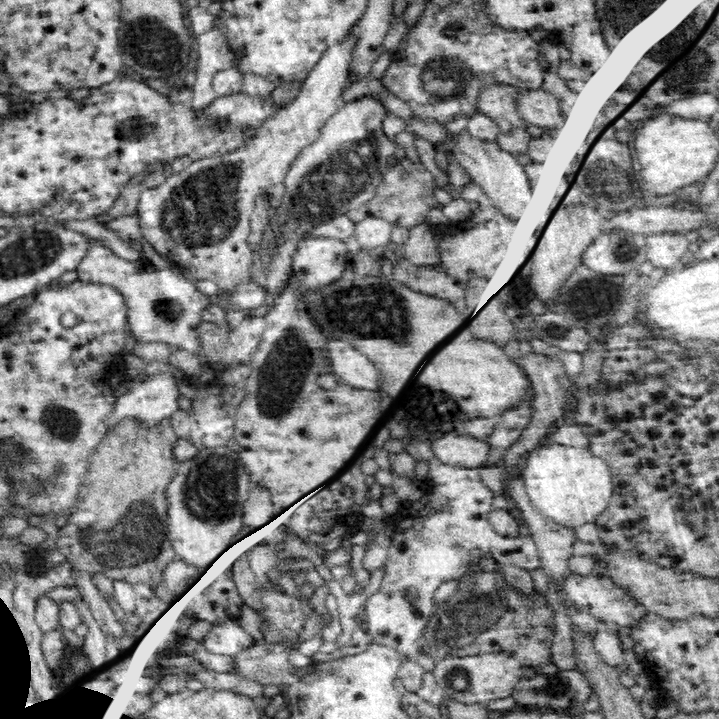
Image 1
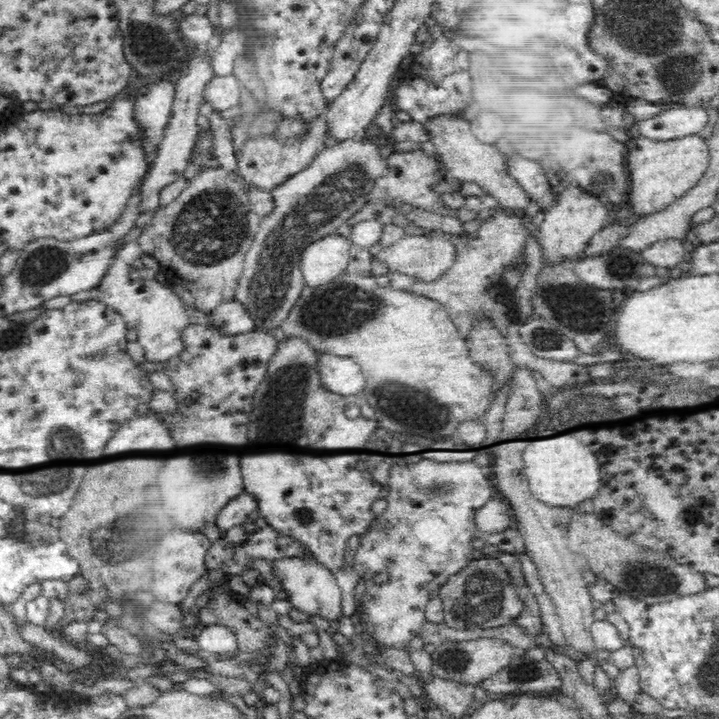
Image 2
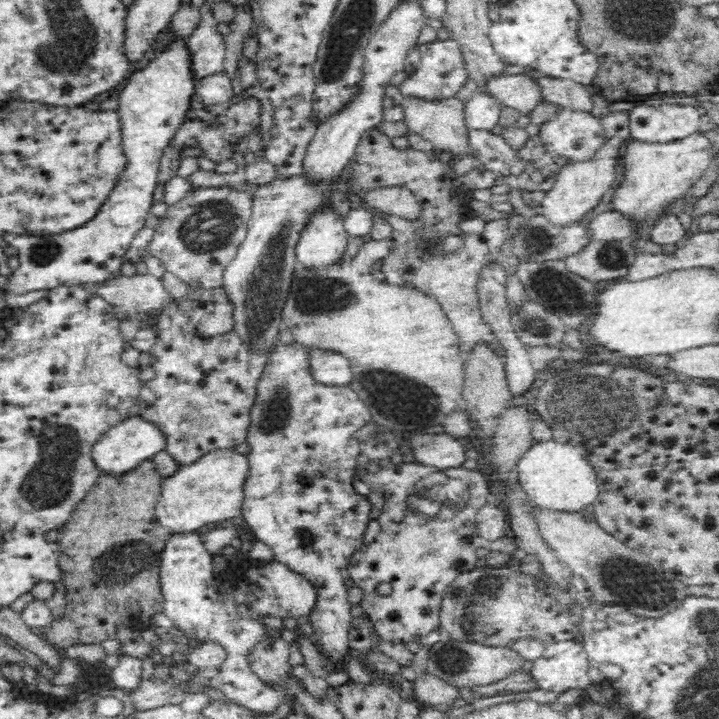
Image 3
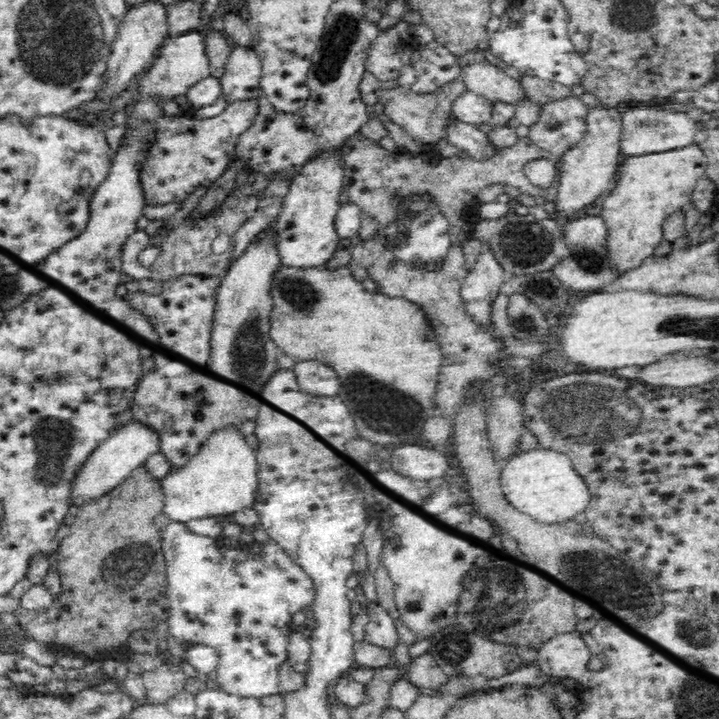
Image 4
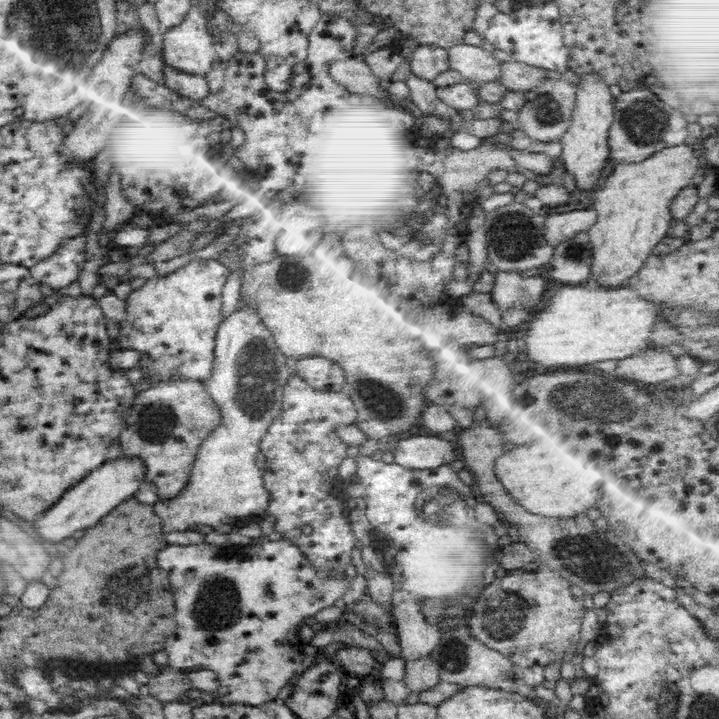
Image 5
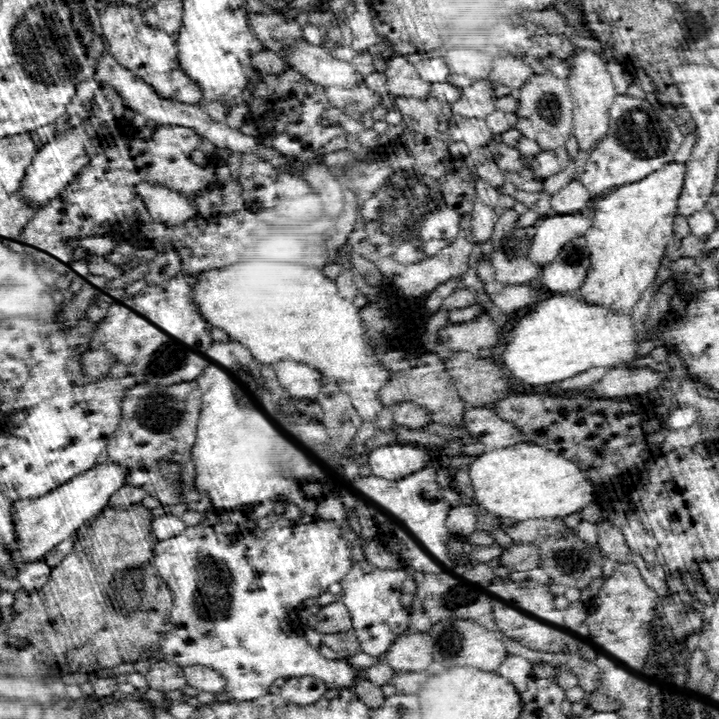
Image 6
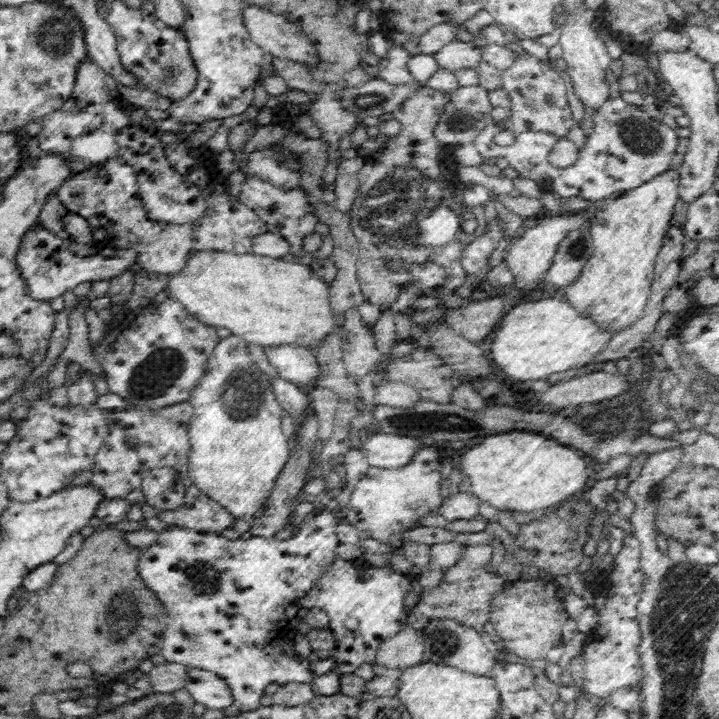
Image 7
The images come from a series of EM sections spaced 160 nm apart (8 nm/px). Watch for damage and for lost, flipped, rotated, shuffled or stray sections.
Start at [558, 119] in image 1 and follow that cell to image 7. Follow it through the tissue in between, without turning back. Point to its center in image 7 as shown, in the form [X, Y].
[457, 56]

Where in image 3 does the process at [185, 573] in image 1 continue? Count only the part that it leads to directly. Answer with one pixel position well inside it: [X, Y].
[214, 611]

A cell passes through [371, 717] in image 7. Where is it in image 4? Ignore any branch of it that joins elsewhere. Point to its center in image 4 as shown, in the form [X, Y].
[427, 713]

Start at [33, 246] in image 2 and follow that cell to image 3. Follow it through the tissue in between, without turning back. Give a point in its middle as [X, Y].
[153, 103]

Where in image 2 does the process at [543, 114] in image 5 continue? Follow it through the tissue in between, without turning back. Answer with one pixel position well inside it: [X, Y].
[594, 161]

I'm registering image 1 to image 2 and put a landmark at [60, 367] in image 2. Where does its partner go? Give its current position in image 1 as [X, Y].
[53, 350]

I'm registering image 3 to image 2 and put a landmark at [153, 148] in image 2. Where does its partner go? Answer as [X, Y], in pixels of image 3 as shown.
[152, 141]

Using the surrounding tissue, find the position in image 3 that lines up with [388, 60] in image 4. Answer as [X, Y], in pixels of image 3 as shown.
[390, 57]

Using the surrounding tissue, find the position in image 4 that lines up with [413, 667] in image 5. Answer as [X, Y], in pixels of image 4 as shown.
[412, 657]

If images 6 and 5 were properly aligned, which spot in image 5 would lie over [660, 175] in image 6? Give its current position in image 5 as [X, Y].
[657, 168]

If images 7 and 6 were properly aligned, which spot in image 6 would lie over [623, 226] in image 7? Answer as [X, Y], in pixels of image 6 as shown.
[621, 229]

